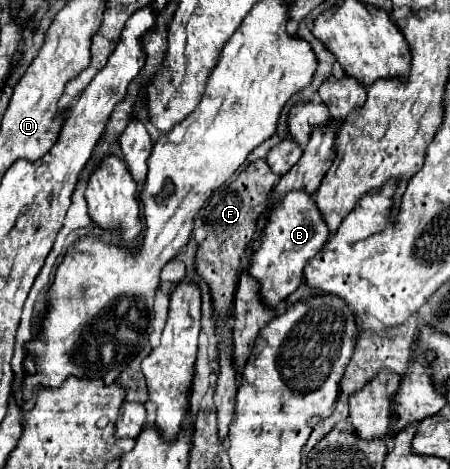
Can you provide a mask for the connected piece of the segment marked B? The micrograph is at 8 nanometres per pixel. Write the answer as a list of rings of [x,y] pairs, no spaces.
[[[293,189],[283,195],[275,205],[271,205],[265,221],[263,235],[249,257],[247,273],[259,281],[261,303],[269,309],[277,309],[301,285],[303,265],[307,265],[307,261],[325,245],[329,227],[313,197],[305,189]]]

